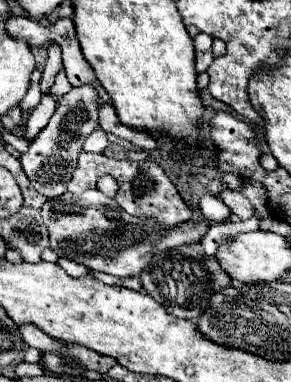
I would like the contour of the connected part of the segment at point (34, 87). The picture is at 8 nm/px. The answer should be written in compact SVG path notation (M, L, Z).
M36 68L36 70L34 70L34 74L32 74L32 84L30 84L30 90L26 92L24 100L20 102L20 110L22 110L22 114L32 114L32 110L40 104L40 98L42 98L40 88L38 88L40 74L42 74L42 70L40 70L40 68Z

